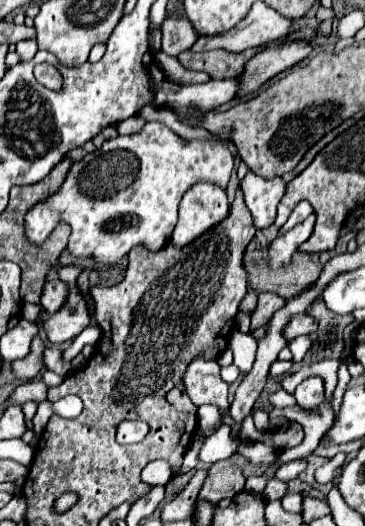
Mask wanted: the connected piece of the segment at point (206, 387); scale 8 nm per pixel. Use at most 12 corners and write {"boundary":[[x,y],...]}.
{"boundary":[[193,361],[183,381],[195,405],[229,413],[217,361]]}

